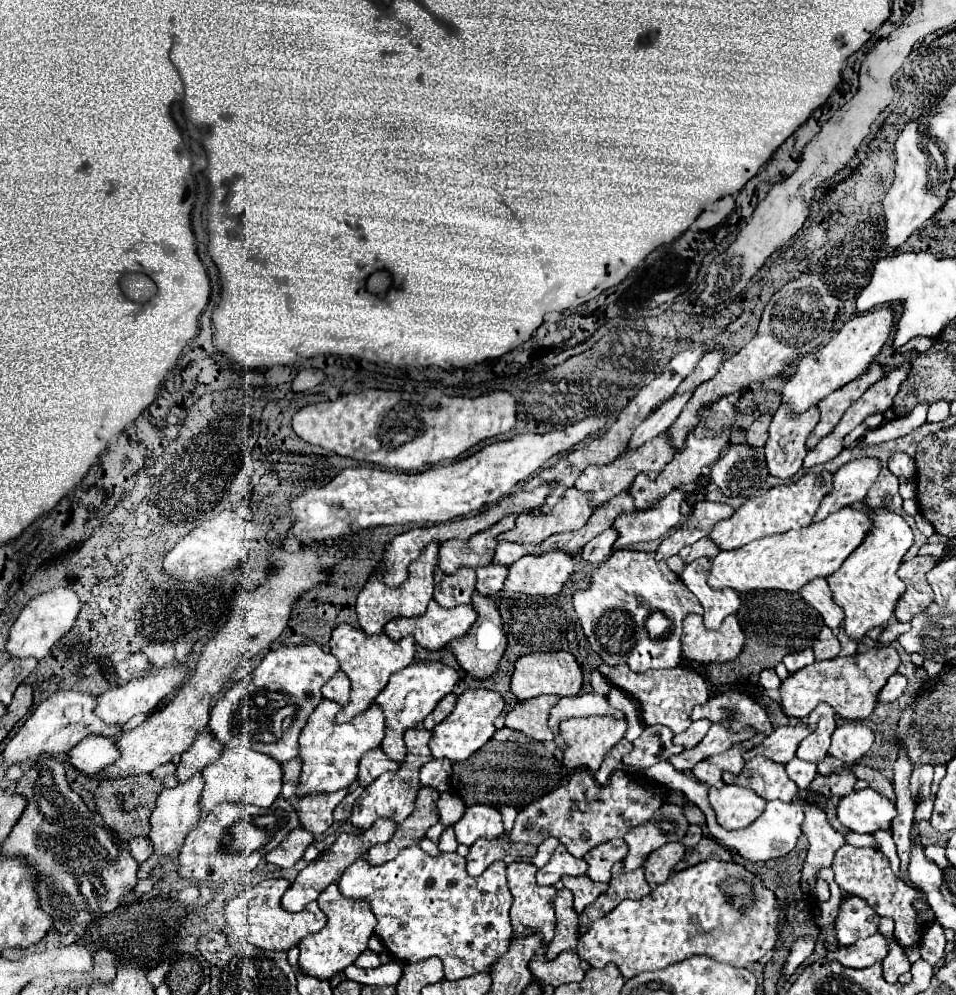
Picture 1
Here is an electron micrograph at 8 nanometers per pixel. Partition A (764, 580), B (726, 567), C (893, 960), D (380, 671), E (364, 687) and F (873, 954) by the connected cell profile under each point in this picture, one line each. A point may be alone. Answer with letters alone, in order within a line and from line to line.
A B
C
D E
F

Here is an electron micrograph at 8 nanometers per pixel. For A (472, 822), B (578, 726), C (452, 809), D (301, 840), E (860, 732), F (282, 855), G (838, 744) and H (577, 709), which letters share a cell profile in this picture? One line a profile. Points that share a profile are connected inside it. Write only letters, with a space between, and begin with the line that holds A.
A
B
C
D F
E G
H

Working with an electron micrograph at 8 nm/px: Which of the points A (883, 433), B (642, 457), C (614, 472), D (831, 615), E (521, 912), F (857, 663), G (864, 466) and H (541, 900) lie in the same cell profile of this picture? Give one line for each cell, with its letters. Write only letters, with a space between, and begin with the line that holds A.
A
B C
D
E H
F
G

